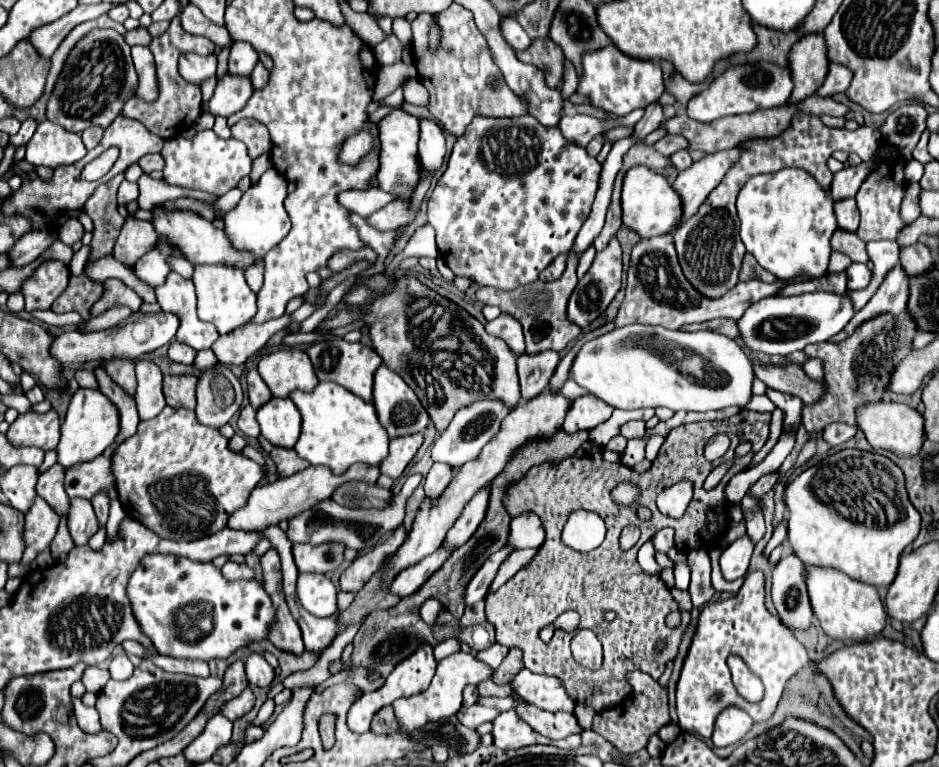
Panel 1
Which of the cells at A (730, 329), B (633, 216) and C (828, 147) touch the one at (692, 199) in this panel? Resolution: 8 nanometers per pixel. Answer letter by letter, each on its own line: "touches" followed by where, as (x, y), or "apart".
A: apart
B: touches (680, 201)
C: touches (715, 187)

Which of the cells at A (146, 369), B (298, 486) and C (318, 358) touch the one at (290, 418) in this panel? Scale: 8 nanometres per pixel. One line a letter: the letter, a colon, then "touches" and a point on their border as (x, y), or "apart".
A: apart
B: apart
C: apart

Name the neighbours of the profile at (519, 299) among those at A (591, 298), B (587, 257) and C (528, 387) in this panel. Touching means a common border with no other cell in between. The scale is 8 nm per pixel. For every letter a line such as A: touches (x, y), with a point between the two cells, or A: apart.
A: touches (567, 305)
B: touches (576, 268)
C: touches (542, 352)

